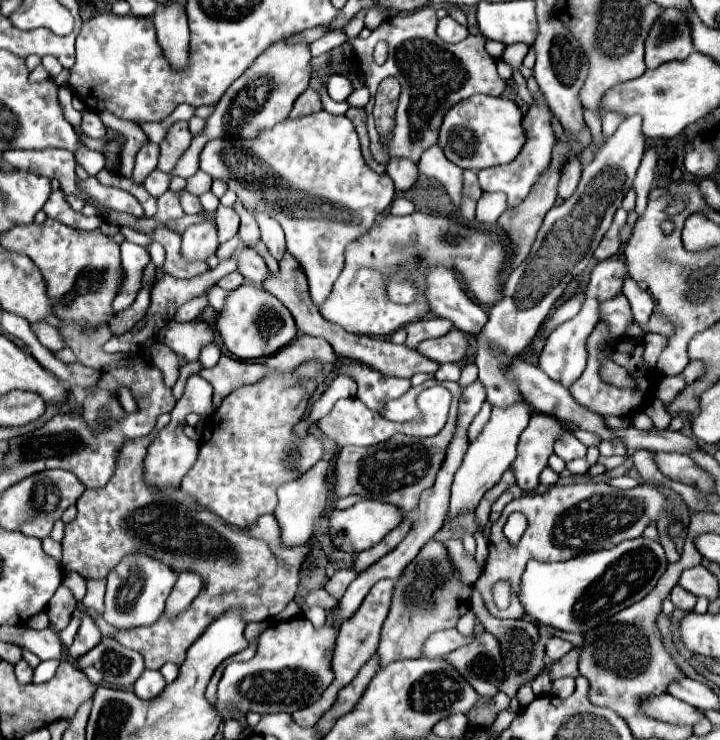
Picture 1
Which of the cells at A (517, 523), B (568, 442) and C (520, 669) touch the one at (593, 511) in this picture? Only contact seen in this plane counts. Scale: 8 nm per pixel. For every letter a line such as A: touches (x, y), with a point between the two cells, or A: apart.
A: touches (523, 532)
B: apart
C: touches (494, 615)

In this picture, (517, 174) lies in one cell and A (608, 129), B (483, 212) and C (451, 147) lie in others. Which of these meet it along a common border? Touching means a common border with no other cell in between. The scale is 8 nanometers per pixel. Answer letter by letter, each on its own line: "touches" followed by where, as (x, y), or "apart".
A: apart
B: touches (500, 192)
C: touches (516, 155)

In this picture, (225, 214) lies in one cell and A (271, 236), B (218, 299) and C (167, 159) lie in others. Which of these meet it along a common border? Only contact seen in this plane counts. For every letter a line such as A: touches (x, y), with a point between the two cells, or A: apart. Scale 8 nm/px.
A: apart
B: apart
C: apart

